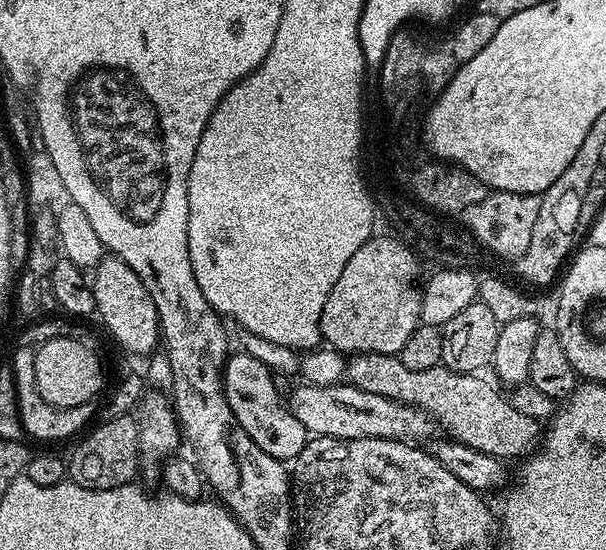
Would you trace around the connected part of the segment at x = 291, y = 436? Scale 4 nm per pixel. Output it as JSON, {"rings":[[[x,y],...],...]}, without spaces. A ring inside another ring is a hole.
{"rings":[[[242,352],[232,353],[224,366],[226,398],[242,430],[263,452],[282,462],[298,459],[309,441],[307,430],[297,420],[277,390],[272,371],[259,360]]]}

